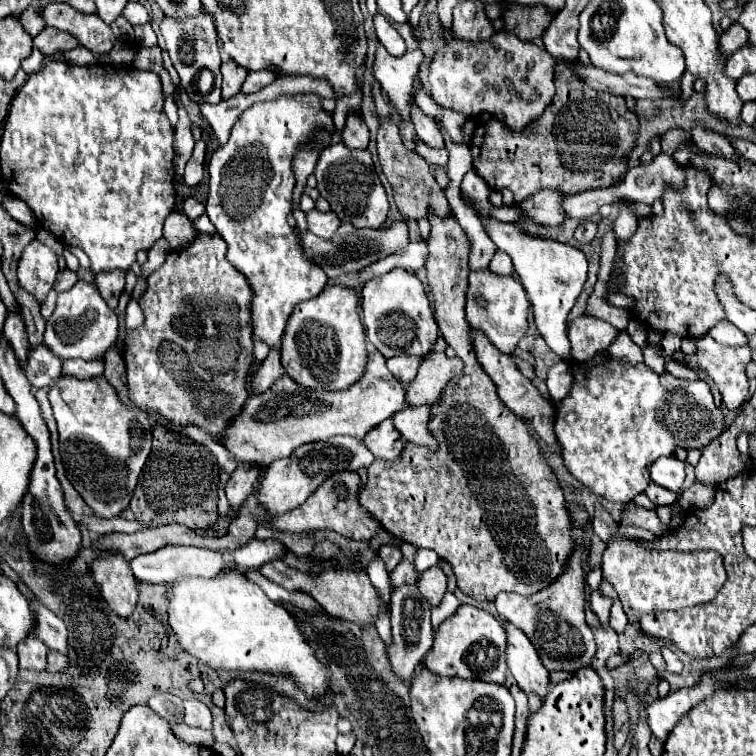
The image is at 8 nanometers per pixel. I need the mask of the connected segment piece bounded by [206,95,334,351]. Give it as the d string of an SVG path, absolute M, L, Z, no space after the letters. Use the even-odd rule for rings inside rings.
M316 95L280 97L276 101L254 103L254 107L246 109L240 115L236 125L232 127L232 135L228 143L218 147L208 163L210 195L206 203L206 215L214 223L218 235L228 245L226 259L246 277L252 289L250 319L254 327L252 331L254 339L260 339L270 349L276 349L276 351L280 351L282 347L284 327L294 307L304 299L316 297L328 281L326 273L322 273L320 267L312 265L302 255L298 235L286 221L286 215L290 213L290 203L292 203L292 189L296 183L292 173L292 157L318 129L332 131L334 123L332 123L332 117L322 109L320 97Z

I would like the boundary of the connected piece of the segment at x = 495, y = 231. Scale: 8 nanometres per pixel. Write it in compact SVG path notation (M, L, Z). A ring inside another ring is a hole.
M482 219L486 233L496 243L498 249L506 251L512 257L514 271L518 273L530 305L534 313L534 327L538 329L540 337L546 341L546 345L560 355L562 359L568 359L568 335L566 335L566 317L574 307L574 301L578 299L588 273L588 261L586 255L580 249L574 249L564 243L546 241L546 239L534 239L522 233L512 223L498 223L492 219Z

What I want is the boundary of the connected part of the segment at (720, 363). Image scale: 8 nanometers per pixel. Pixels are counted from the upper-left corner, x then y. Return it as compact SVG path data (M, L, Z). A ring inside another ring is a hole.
M702 335L696 337L696 353L694 355L686 355L684 351L674 351L672 355L674 361L678 361L680 365L684 365L686 369L692 371L704 371L704 373L718 373L718 375L708 375L714 385L718 387L720 395L722 395L722 405L726 409L738 409L742 403L748 401L748 377L746 377L746 365L752 361L752 351L748 345L740 345L740 347L728 347L728 345L720 345L716 343L710 335ZM722 381L722 385L720 385ZM726 381L726 383L724 383Z

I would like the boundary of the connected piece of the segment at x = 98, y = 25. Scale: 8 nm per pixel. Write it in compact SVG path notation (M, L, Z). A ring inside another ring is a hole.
M56 1L48 3L42 11L42 19L46 25L52 25L60 31L74 33L80 45L88 47L92 53L108 53L116 43L116 37L110 25L98 19L98 15L80 13L68 3L56 3ZM104 33L106 33L106 39L104 39Z

